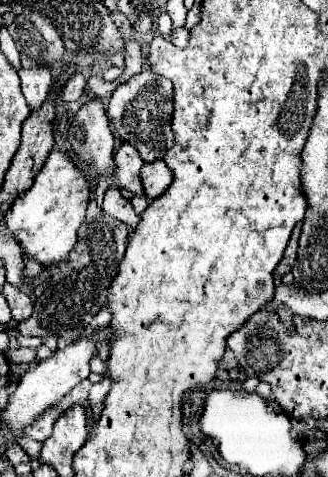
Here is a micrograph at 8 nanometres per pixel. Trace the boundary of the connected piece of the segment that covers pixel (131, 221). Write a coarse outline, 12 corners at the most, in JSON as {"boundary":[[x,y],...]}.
{"boundary":[[107,189],[103,211],[127,223],[133,231],[139,223],[131,201],[119,189]]}

